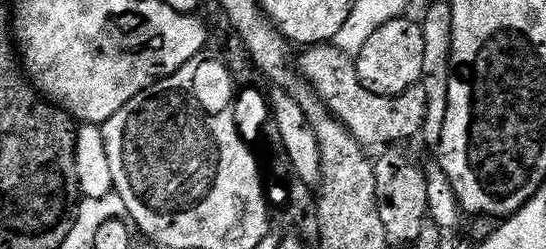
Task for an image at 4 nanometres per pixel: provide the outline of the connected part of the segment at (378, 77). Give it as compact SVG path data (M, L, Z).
M399 17L380 25L368 41L364 41L364 49L354 59L354 68L358 79L377 95L399 95L415 86L421 80L424 69L424 33L421 22L410 20L410 17Z

